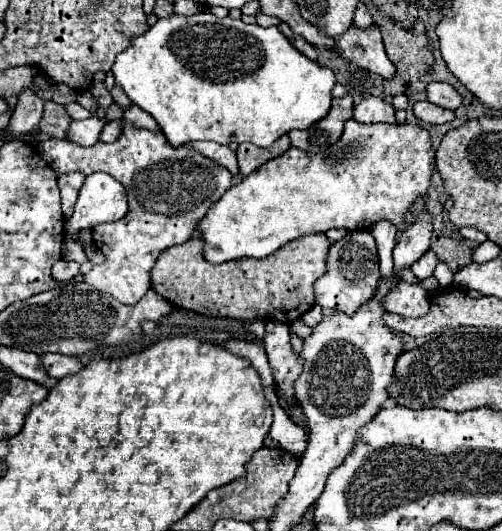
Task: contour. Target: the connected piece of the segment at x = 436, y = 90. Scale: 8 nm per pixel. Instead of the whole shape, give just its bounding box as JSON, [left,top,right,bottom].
[427,83,461,111]

